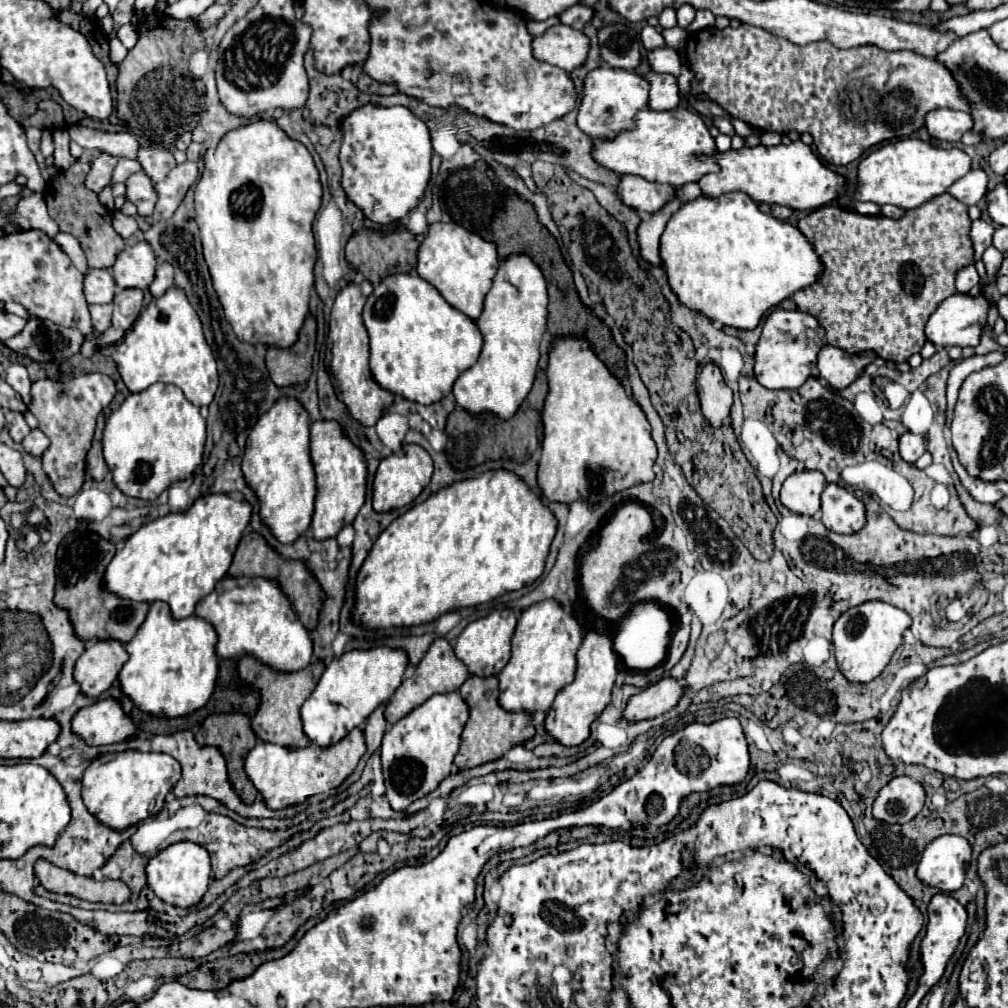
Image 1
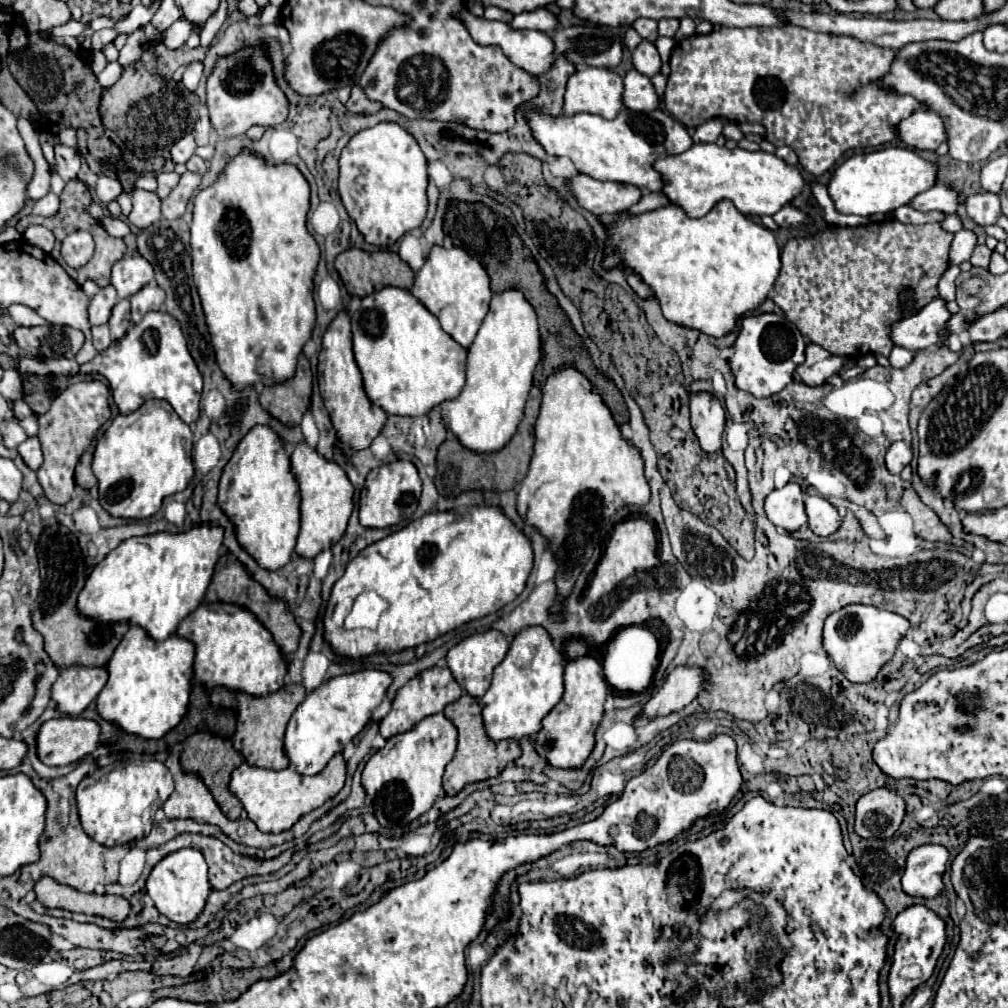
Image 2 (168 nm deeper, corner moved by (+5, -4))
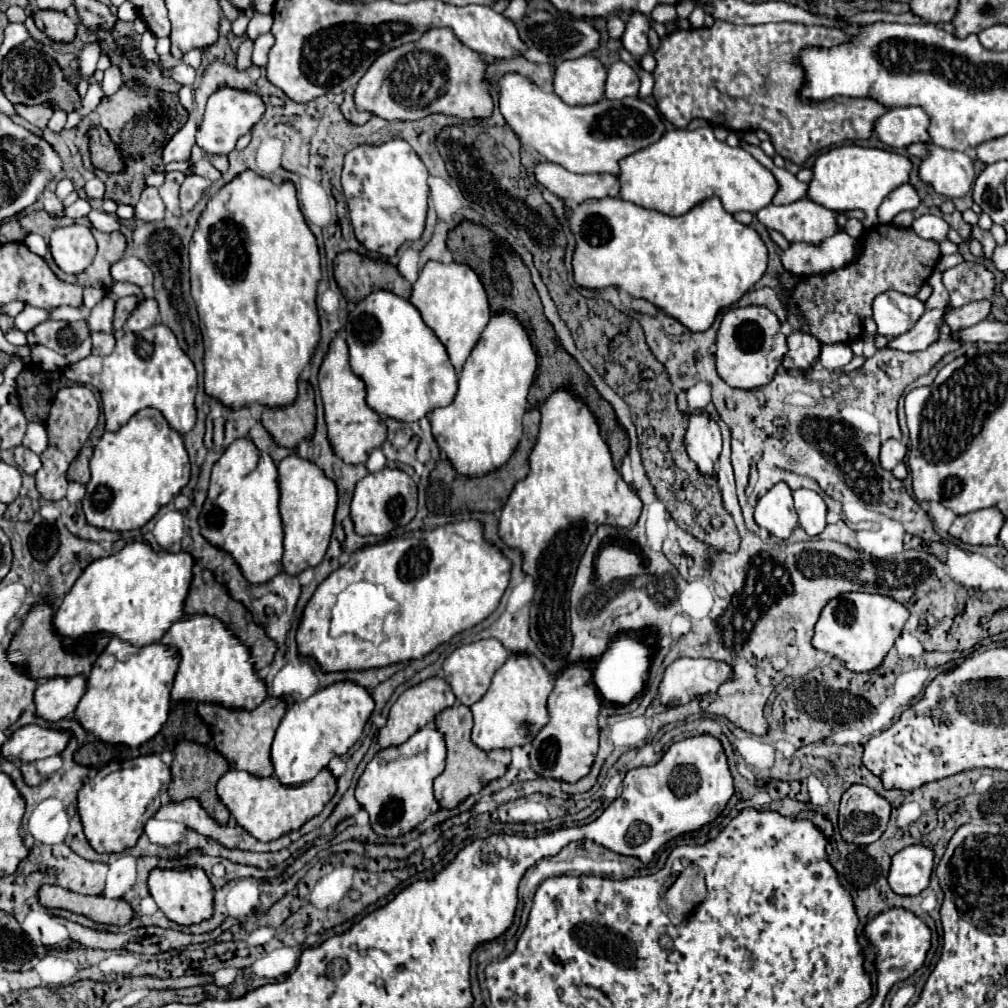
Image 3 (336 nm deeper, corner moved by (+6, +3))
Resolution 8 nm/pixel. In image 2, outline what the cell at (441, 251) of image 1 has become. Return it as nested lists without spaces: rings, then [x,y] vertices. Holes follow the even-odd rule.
[[[435,246],[425,260],[425,266],[417,272],[411,294],[433,314],[437,316],[441,328],[463,348],[469,348],[475,340],[475,334],[487,316],[489,300],[493,296],[489,288],[489,276],[485,268],[473,260],[461,248],[441,248]]]

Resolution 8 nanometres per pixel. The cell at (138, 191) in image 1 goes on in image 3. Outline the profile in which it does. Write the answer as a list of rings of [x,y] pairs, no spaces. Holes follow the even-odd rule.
[[[146,187],[134,205],[134,217],[142,221],[160,221],[164,217],[164,203],[156,187]]]

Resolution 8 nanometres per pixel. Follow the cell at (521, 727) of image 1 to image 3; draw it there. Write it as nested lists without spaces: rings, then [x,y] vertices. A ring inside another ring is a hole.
[[[456,703],[436,715],[436,727],[444,733],[446,745],[448,745],[448,757],[446,757],[446,769],[434,779],[434,795],[440,803],[440,807],[456,807],[460,801],[464,801],[468,795],[478,793],[488,781],[498,779],[504,775],[508,763],[510,763],[510,749],[492,749],[484,751],[476,747],[470,739],[472,733],[472,711],[470,707]]]

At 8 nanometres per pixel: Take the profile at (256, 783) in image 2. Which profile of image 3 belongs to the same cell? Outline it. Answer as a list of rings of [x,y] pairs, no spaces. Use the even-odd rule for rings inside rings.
[[[230,769],[218,781],[216,791],[238,825],[242,825],[258,841],[272,841],[292,829],[298,829],[304,825],[304,821],[318,815],[336,793],[336,777],[330,773],[330,769],[322,769],[312,781],[292,787],[280,783],[276,777],[256,777],[248,771]]]

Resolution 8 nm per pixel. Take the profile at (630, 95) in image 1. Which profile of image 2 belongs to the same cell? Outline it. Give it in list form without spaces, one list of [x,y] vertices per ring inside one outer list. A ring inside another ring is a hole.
[[[585,68],[569,76],[565,90],[563,112],[573,116],[577,112],[589,112],[615,118],[623,108],[623,80],[609,68]]]

